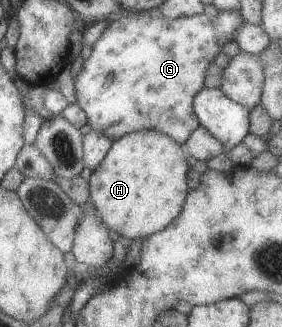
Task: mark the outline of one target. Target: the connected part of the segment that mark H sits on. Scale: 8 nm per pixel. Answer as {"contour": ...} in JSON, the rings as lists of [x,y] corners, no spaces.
{"contour":[[[154,130],[133,131],[113,142],[110,151],[88,180],[91,203],[109,230],[131,242],[161,232],[180,215],[189,194],[187,182],[190,170],[189,160],[182,148],[172,138]]]}

